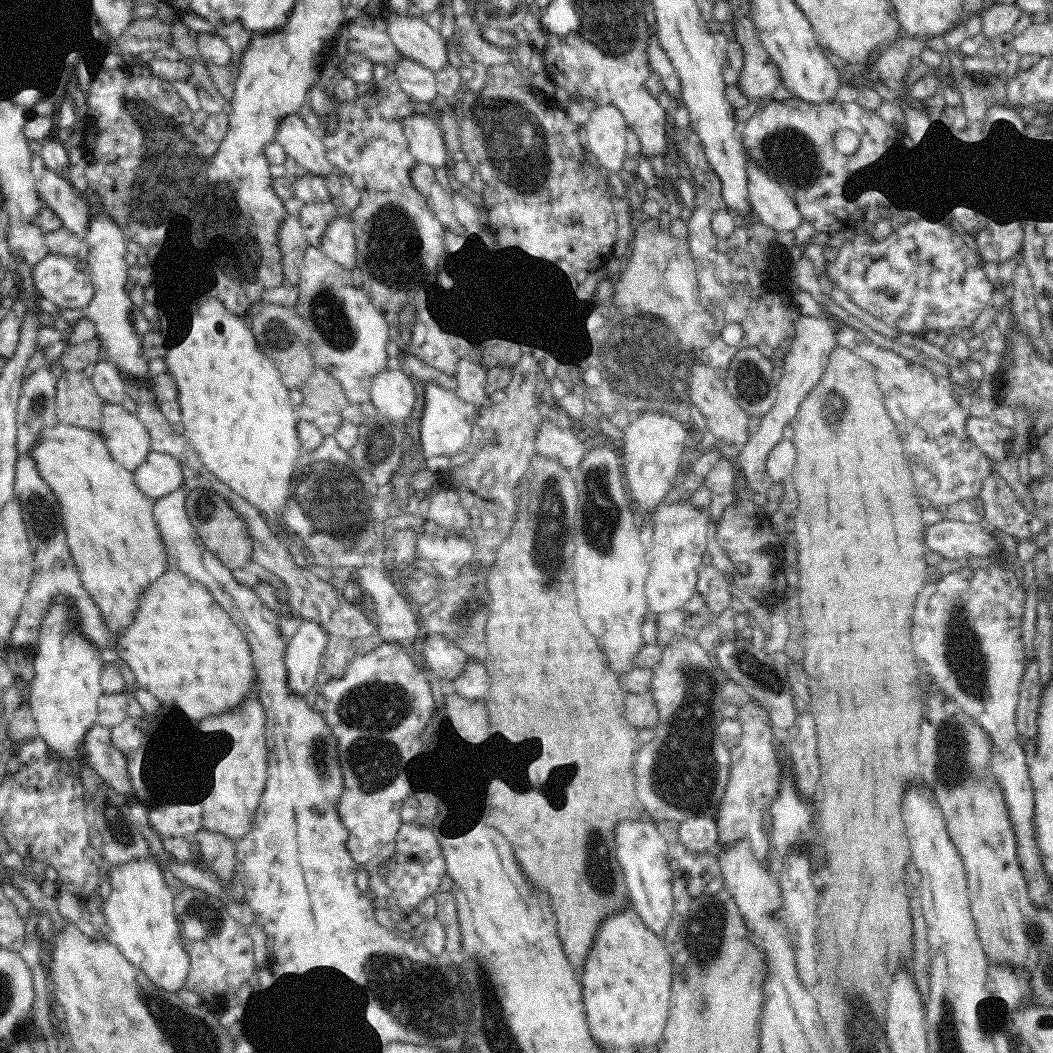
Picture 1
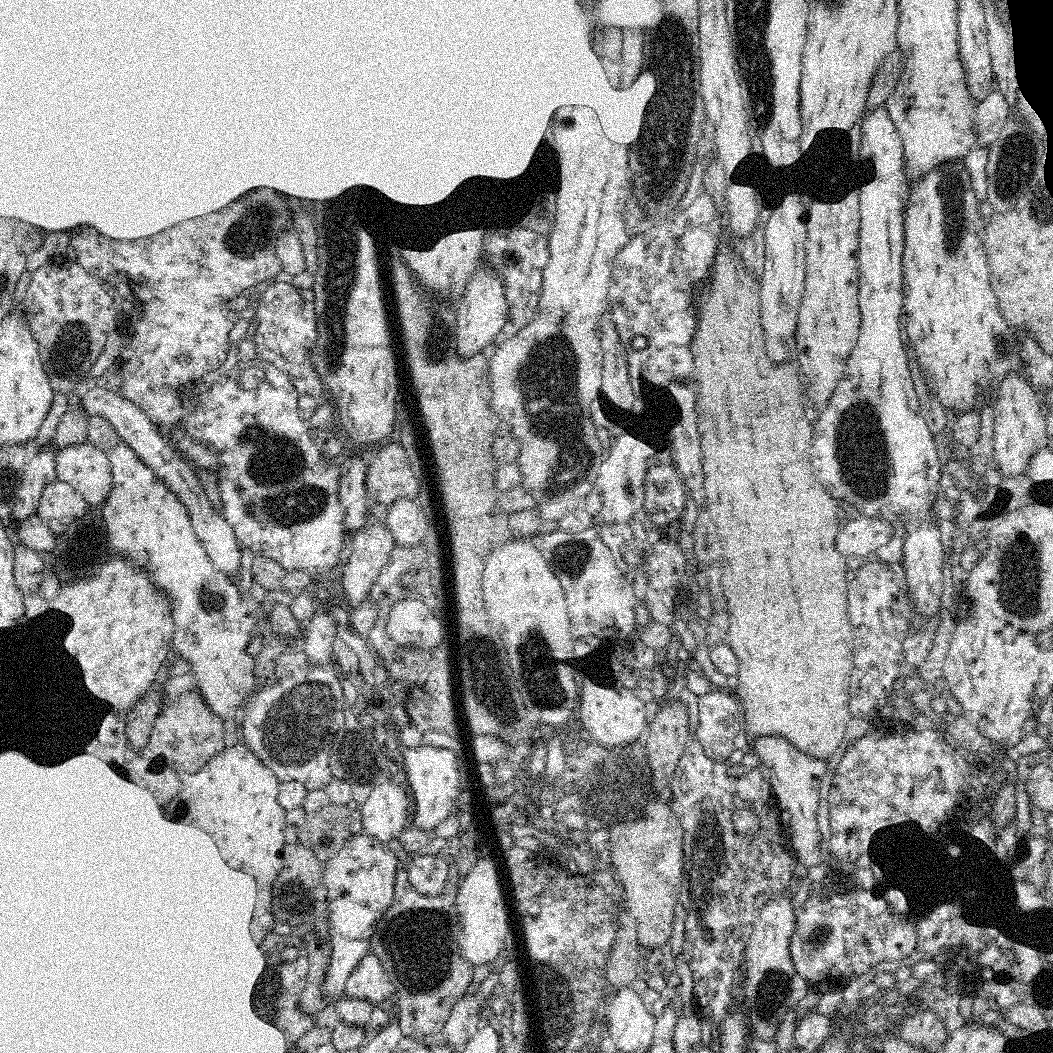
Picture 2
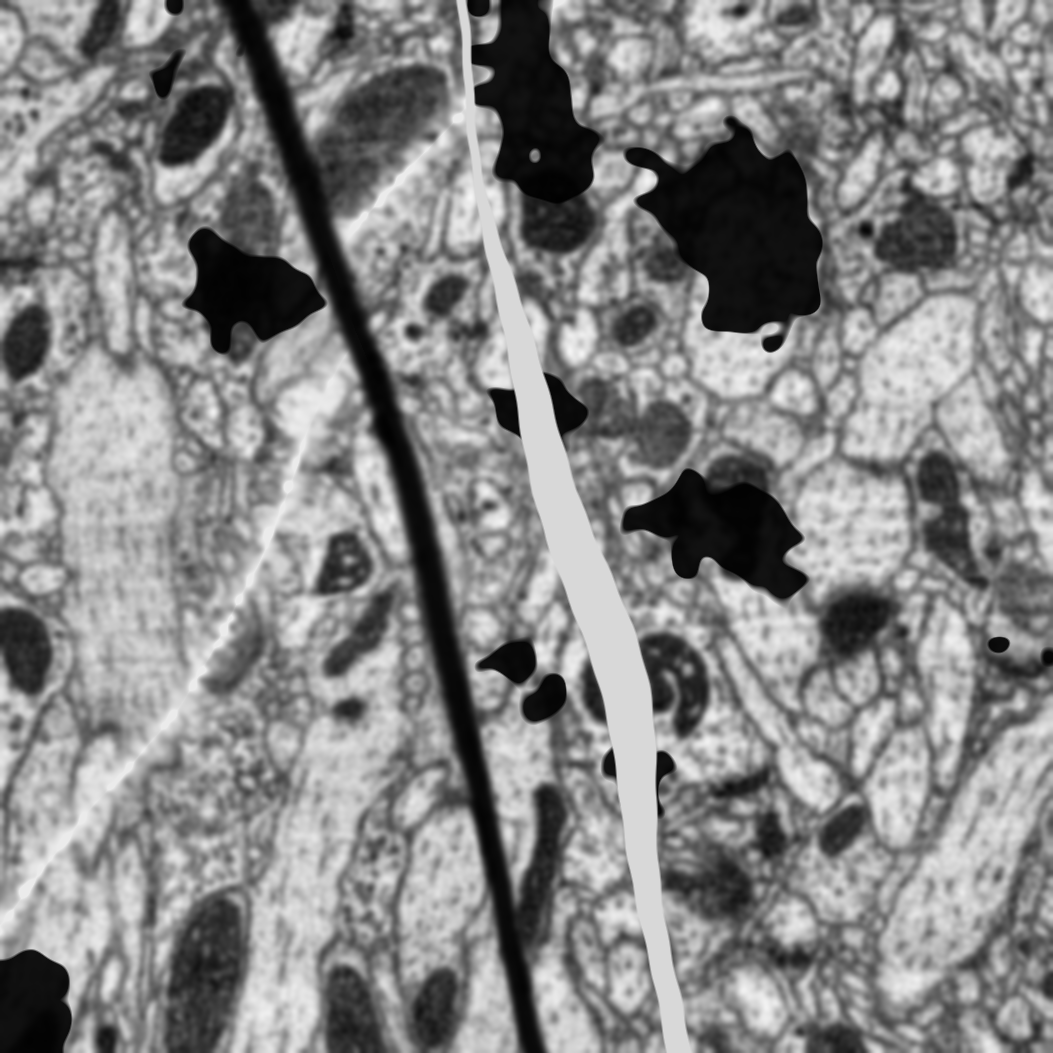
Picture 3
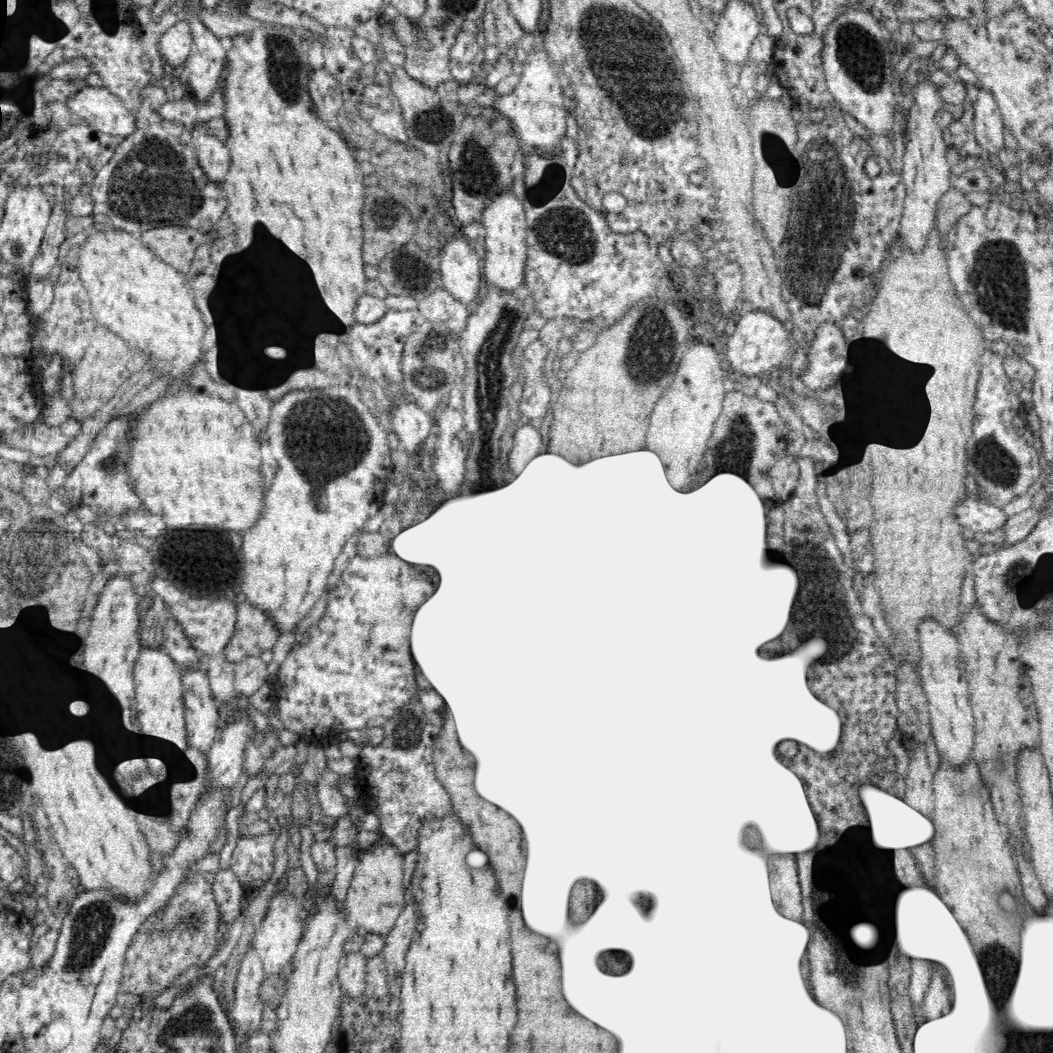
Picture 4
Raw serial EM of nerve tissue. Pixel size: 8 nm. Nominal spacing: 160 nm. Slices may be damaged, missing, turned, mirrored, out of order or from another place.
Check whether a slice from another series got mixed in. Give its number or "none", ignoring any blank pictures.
none

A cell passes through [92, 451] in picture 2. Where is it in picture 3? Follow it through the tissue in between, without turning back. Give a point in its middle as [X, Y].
[822, 700]

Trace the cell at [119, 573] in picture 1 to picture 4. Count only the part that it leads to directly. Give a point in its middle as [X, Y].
[142, 300]

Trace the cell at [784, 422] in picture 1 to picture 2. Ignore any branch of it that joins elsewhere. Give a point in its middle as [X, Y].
[794, 778]

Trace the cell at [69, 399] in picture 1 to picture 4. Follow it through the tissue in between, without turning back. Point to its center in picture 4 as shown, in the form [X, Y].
[175, 246]

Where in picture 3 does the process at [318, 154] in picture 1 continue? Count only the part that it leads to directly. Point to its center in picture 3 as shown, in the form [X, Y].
[630, 55]

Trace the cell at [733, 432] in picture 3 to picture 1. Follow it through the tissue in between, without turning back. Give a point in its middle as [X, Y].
[223, 533]

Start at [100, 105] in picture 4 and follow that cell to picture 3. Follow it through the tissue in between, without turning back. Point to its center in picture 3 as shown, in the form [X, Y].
[941, 176]

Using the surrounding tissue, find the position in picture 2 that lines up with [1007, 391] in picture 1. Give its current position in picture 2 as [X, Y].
[962, 661]

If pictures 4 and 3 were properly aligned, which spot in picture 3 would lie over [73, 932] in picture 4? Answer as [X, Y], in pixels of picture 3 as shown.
[986, 978]

